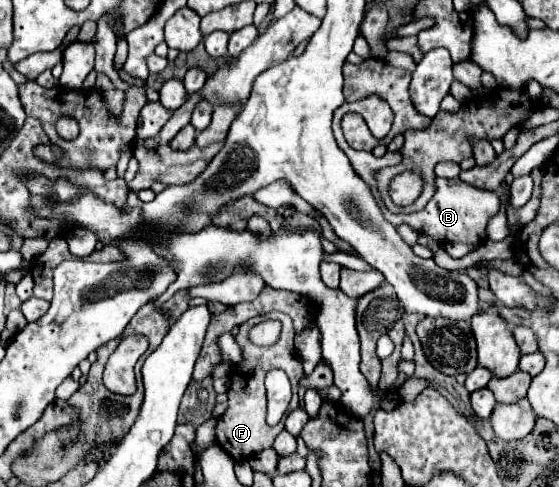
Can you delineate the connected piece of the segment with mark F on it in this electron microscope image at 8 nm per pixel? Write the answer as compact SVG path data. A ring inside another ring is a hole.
M270 312L264 316L256 316L239 327L239 334L235 336L235 342L239 344L239 348L243 350L243 360L239 364L233 366L233 372L229 372L229 380L231 386L227 390L227 410L221 418L217 418L217 440L219 446L233 458L233 460L243 460L243 458L251 458L253 454L257 454L257 450L265 450L273 446L273 440L277 438L277 434L283 430L285 424L285 416L281 418L281 422L277 426L269 426L265 422L267 416L267 394L265 394L265 374L269 368L283 368L291 380L293 386L293 400L289 404L287 414L299 406L299 398L297 398L297 386L299 380L305 376L303 372L303 362L299 360L299 356L295 356L295 330L293 330L293 322L291 318L283 312ZM261 318L281 320L283 328L281 328L281 340L277 346L271 348L255 348L249 342L249 330L261 322Z

